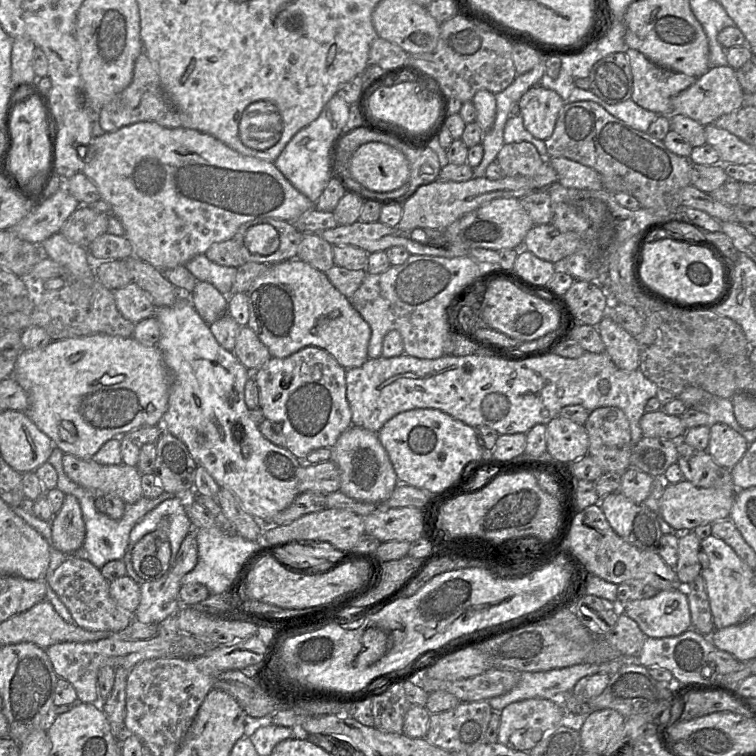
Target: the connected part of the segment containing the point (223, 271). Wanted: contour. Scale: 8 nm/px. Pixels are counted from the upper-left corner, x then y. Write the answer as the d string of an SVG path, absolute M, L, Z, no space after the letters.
M205 254L195 256L184 266L198 281L211 283L222 295L231 296L237 268L218 265L210 261Z

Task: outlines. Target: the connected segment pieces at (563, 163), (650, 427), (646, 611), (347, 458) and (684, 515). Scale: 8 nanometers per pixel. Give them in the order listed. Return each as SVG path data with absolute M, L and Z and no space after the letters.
M553 157L548 161L557 173L557 182L562 186L592 191L603 189L601 176L593 168L565 157Z
M662 409L645 412L640 419L643 436L681 440L687 431L679 416L666 414Z
M685 586L681 589L659 591L655 596L646 599L618 602L620 614L625 613L633 619L646 637L664 638L678 636L692 627L689 602Z
M352 425L340 435L331 450L331 460L340 470L340 492L368 503L379 503L391 496L398 478L377 432Z
M684 479L666 486L659 500L659 507L664 520L677 532L692 532L698 526L730 517L734 496L735 493L715 488L701 488Z

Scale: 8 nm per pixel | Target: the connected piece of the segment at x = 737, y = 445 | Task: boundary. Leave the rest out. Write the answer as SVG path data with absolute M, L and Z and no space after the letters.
M715 423L710 426L707 452L714 461L727 469L732 469L748 449L747 440L730 426Z

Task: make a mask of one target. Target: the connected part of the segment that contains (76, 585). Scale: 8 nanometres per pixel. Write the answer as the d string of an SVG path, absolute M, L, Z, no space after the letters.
M69 557L47 578L48 586L71 613L74 623L95 631L123 631L134 620L134 613L118 606L109 593L110 581L90 561Z

